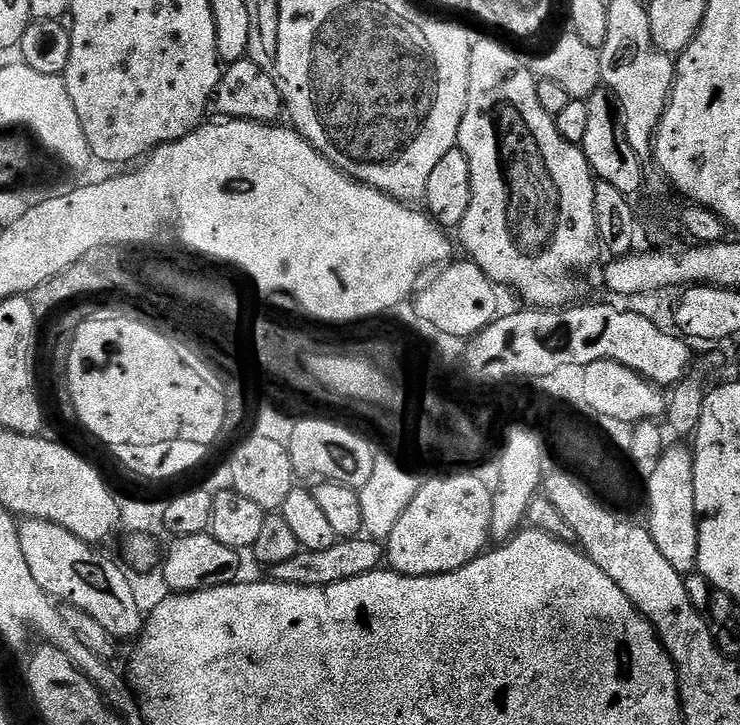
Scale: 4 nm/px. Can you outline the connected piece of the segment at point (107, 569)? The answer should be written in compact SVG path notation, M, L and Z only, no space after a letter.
M21 519L18 538L22 542L22 555L30 565L30 574L53 600L64 602L68 599L71 607L86 610L90 618L106 626L109 634L120 642L131 641L144 629L146 616L140 612L130 590L129 573L110 557L103 556L99 547L87 544L82 538L70 534L70 530L62 530L62 526L45 520Z

